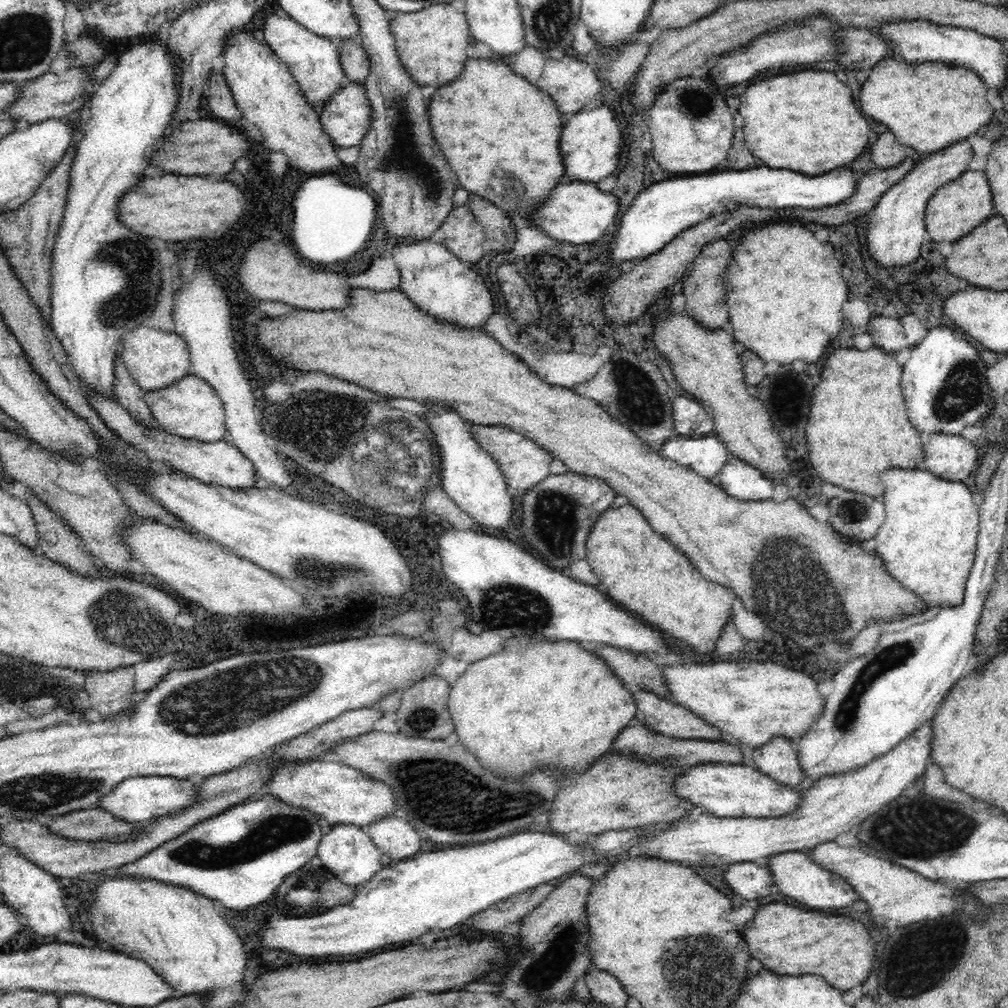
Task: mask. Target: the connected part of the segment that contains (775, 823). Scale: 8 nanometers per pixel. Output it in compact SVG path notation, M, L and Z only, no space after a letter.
M931 720L924 722L914 730L908 738L900 741L895 748L873 758L868 765L852 768L849 772L833 774L832 777L822 777L812 784L802 795L796 812L777 818L771 817L716 817L711 813L703 813L698 820L690 822L685 817L664 824L641 825L637 828L636 846L632 846L626 854L630 857L652 857L668 862L682 863L695 869L711 868L718 864L736 864L738 862L756 862L758 858L771 857L783 852L804 851L822 844L826 840L834 840L838 834L848 832L852 827L861 824L866 818L875 814L890 800L898 798L902 790L910 783L918 783L924 776L928 758L932 756L932 741L934 740Z

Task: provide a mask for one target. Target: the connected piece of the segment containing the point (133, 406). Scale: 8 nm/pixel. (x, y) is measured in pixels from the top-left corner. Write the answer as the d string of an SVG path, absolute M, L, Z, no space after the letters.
M120 352L115 358L115 399L128 410L130 416L136 420L138 426L156 427L152 412L144 400L145 392L136 384L124 366Z

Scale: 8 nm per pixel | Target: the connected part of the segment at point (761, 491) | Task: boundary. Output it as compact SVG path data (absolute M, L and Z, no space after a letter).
M730 456L715 481L725 494L742 501L763 501L772 498L774 484L760 469Z

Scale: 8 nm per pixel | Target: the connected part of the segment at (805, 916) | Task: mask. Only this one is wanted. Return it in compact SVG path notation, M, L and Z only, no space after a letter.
M782 902L762 906L756 916L744 926L742 936L748 942L752 956L758 958L768 970L788 976L818 974L828 980L832 988L840 988L840 992L846 992L852 986L866 982L874 966L874 956L868 956L874 952L874 948L870 944L866 928L860 922L842 916L828 918L814 910L802 910Z

